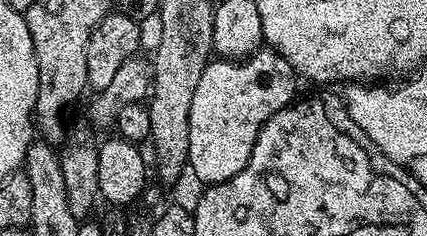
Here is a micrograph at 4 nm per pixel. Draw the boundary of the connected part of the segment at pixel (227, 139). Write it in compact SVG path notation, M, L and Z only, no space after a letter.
M272 48L256 50L250 58L210 61L191 99L188 164L191 174L193 170L201 184L226 182L231 176L239 176L247 168L247 160L251 160L263 124L294 101L297 82L299 75L293 65Z

